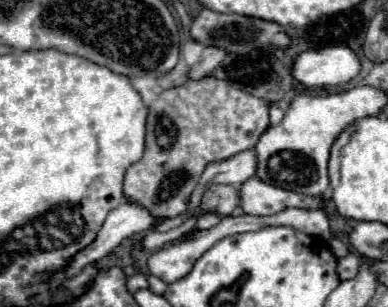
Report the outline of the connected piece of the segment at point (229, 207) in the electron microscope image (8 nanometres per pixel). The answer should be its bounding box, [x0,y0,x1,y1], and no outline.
[202,184,240,216]

